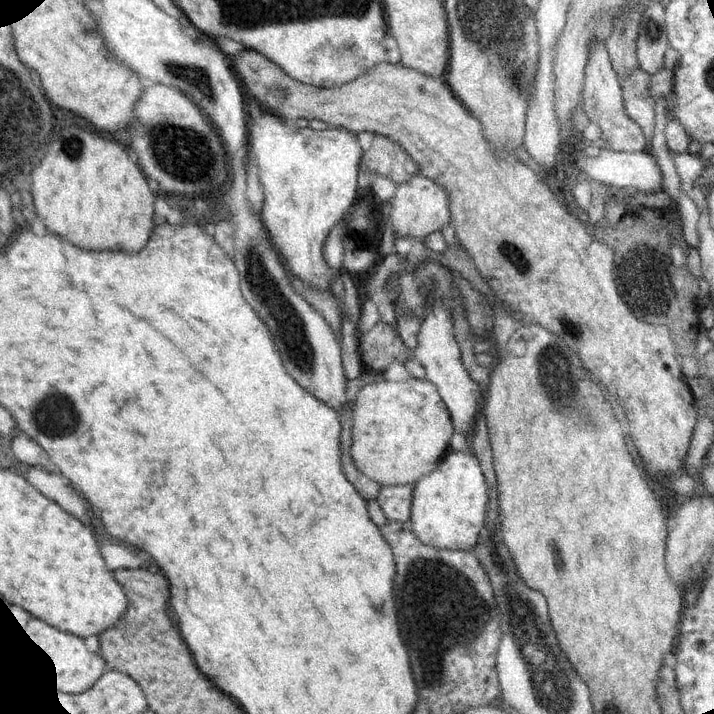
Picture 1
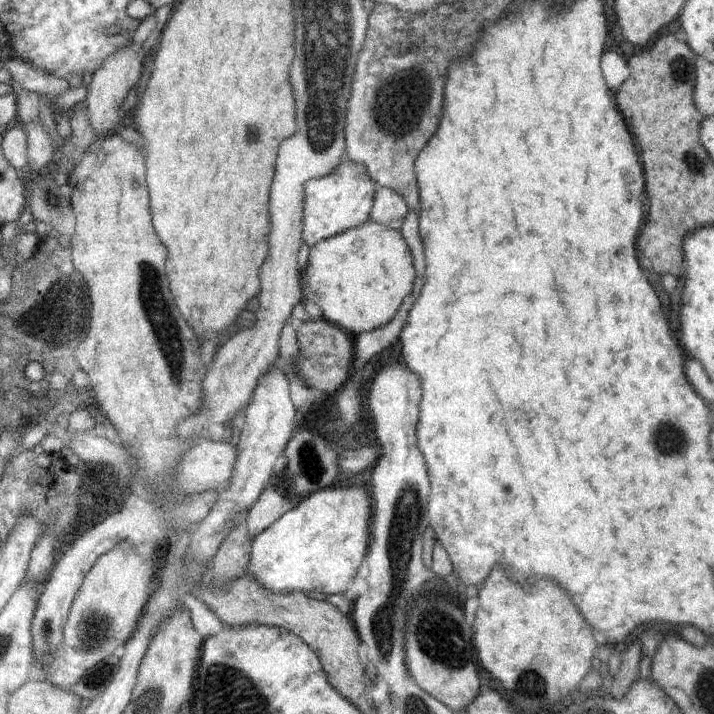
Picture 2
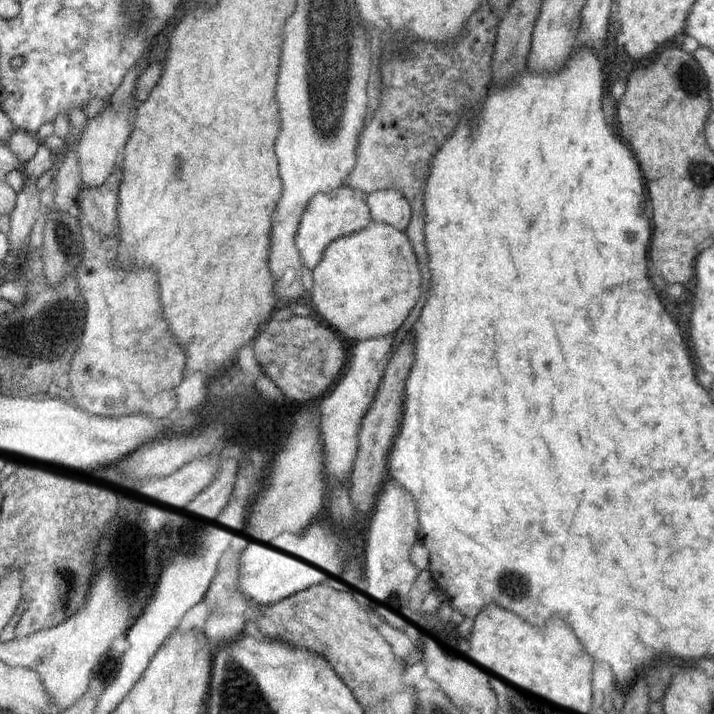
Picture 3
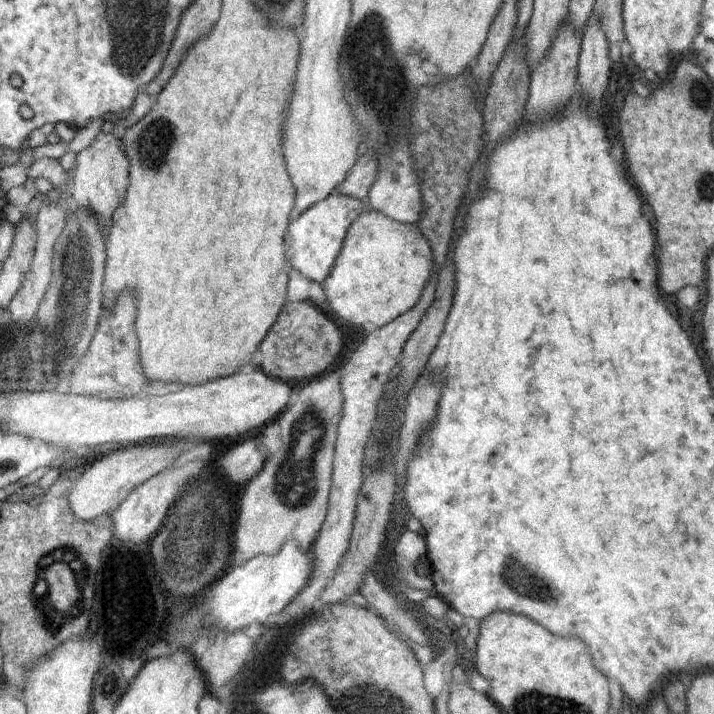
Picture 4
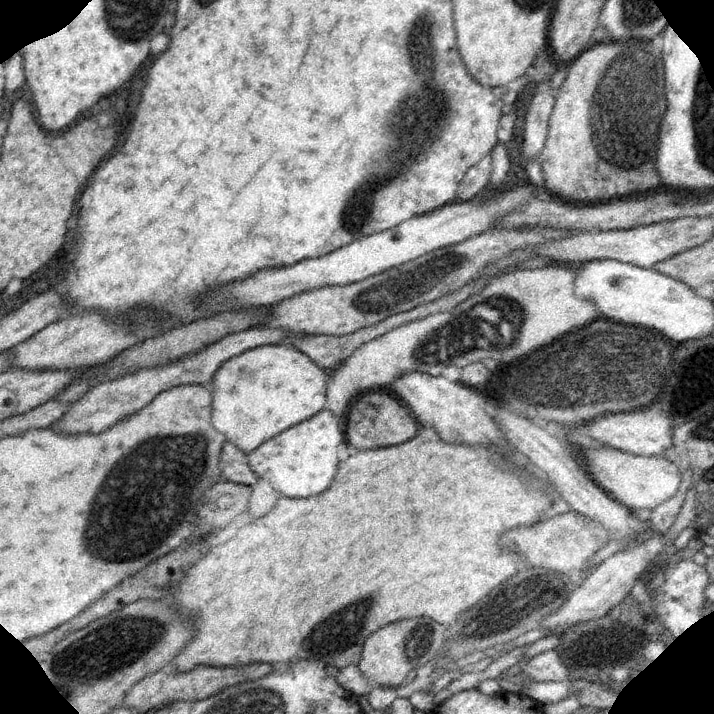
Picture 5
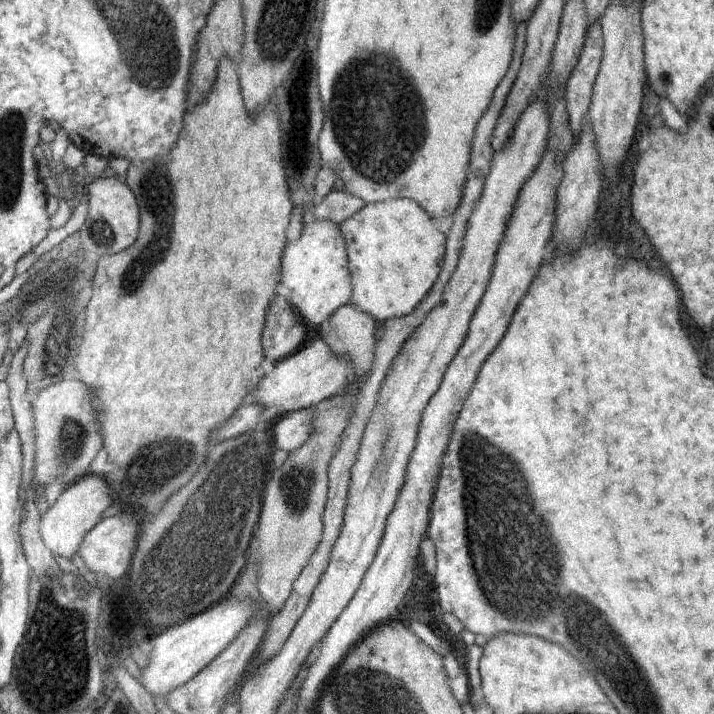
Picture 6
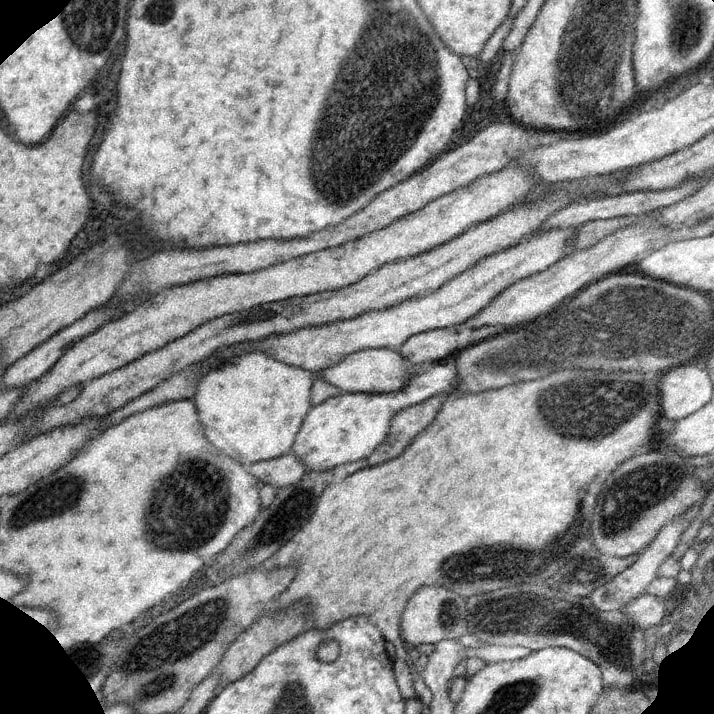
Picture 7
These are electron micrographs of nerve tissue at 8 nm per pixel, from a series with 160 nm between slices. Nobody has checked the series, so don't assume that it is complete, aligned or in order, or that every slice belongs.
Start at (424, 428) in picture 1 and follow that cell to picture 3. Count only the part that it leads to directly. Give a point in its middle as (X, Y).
(371, 280)

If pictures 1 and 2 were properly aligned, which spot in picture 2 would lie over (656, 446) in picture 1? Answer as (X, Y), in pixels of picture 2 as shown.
(125, 149)

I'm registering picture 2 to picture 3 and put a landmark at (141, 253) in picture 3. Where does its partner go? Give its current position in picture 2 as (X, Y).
(144, 246)

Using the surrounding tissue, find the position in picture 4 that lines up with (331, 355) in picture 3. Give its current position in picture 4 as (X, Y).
(333, 349)

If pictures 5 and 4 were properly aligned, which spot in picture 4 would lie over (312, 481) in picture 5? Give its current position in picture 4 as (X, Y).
(288, 245)

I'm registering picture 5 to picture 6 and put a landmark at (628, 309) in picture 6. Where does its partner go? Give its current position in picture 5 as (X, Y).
(151, 175)

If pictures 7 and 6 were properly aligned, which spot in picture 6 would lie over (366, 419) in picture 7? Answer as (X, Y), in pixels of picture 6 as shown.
(307, 319)

